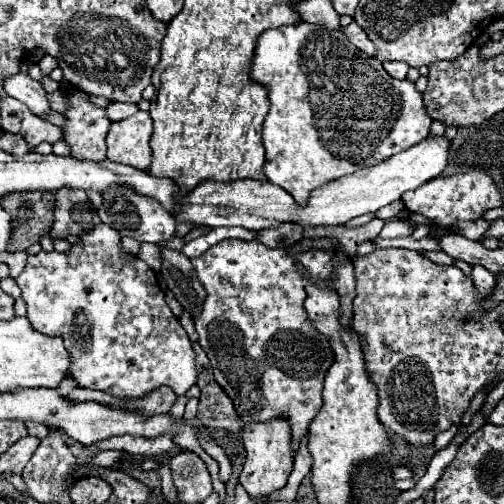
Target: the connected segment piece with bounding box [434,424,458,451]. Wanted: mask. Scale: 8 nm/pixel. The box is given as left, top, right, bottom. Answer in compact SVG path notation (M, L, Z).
M458 424L453 425L450 429L444 432L439 432L439 434L437 434L434 441L434 448L436 451L439 451L445 448L445 446L449 444L449 442L453 439L453 436L455 436L455 434L458 431L457 427L458 427Z

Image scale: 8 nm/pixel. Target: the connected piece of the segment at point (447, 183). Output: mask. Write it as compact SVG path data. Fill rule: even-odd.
M471 170L467 174L457 174L457 176L449 176L449 178L437 176L429 182L425 182L421 188L417 188L413 192L405 192L405 196L401 196L401 202L405 204L405 208L409 212L423 214L433 224L437 224L441 228L449 228L457 222L479 220L485 210L501 206L503 200L501 200L497 186L491 180L491 176L485 170Z

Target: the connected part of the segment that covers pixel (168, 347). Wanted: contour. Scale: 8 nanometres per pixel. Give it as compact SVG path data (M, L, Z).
M97 224L97 228L91 228L89 232L79 236L79 240L81 242L73 244L67 252L39 252L39 254L27 258L25 270L17 278L17 286L21 288L21 296L23 296L25 304L27 304L27 320L31 322L31 326L37 332L41 332L45 336L61 336L63 338L71 361L67 378L74 379L80 387L102 390L103 392L113 394L115 398L127 398L127 400L145 398L147 394L151 394L153 390L157 390L161 386L169 386L177 396L183 396L191 386L197 384L195 352L193 352L193 346L191 346L191 340L189 340L187 332L183 330L179 320L169 310L169 306L165 302L165 296L163 296L163 290L157 284L155 272L139 256L127 254L121 248L121 236L117 236L117 232L113 228L109 228L107 224Z

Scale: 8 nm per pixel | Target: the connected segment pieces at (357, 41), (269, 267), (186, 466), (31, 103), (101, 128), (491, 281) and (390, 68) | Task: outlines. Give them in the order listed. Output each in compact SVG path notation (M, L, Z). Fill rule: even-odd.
M351 22L343 32L345 32L345 36L353 42L353 46L357 46L361 52L365 52L367 56L375 56L375 46L373 46L373 42L367 38L367 34L365 34L355 22Z
M223 240L211 246L201 256L193 258L191 264L197 270L197 277L205 290L207 298L203 304L201 316L195 320L195 328L199 334L199 344L207 352L211 360L211 368L215 374L217 384L223 392L233 400L235 410L241 416L243 424L249 422L267 422L279 414L289 414L289 422L293 428L293 450L297 452L299 442L309 428L311 420L323 406L323 380L327 370L331 368L335 354L331 350L329 338L323 336L319 330L313 328L303 302L307 298L305 292L305 274L295 268L295 260L305 268L303 272L313 276L313 284L329 282L335 274L333 290L339 294L339 312L341 312L341 326L351 324L351 302L355 298L355 272L353 262L341 250L305 250L299 254L289 254L287 248L269 248L261 242L245 242L245 240Z
M181 452L171 458L171 472L181 502L203 502L211 492L211 476L205 462L195 452Z
M17 72L13 76L7 76L3 82L3 90L11 96L21 100L23 104L29 106L33 114L43 114L49 112L49 102L47 102L47 92L41 88L37 80L33 80L25 72Z
M73 88L67 90L69 108L63 112L67 124L61 126L61 140L69 144L71 156L75 160L101 162L107 158L105 136L109 132L111 120L105 108L91 104L89 94Z
M473 266L473 284L475 284L475 288L477 288L477 296L481 296L481 298L485 298L485 296L489 296L493 290L495 290L495 274L491 274L489 270L485 270L485 268L481 268L481 266Z
M383 62L383 68L387 70L389 76L393 76L397 80L403 80L405 74L407 74L407 70L409 70L409 66L401 64L401 62Z

